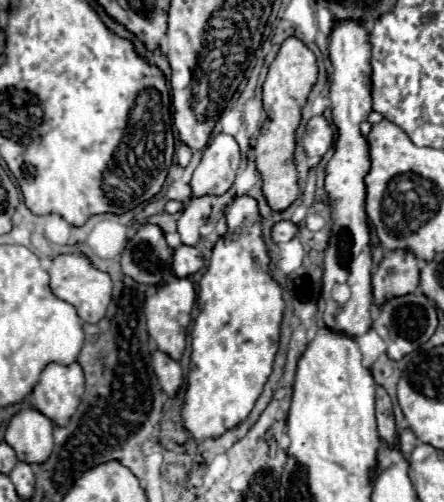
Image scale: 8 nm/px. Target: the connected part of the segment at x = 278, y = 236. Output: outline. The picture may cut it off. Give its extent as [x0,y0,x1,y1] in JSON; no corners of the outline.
[272,222,298,244]

